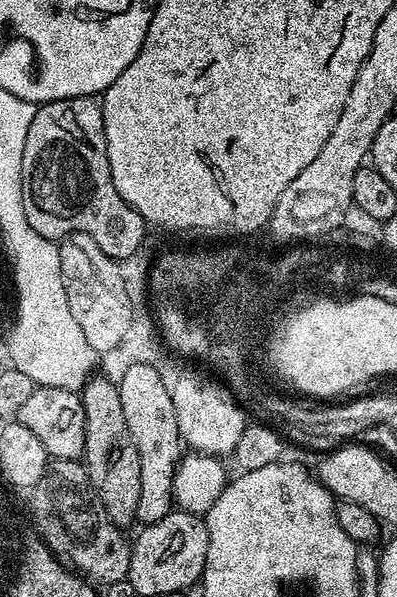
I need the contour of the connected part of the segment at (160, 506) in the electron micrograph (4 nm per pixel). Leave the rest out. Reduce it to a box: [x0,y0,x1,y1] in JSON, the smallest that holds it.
[117,363,181,524]

